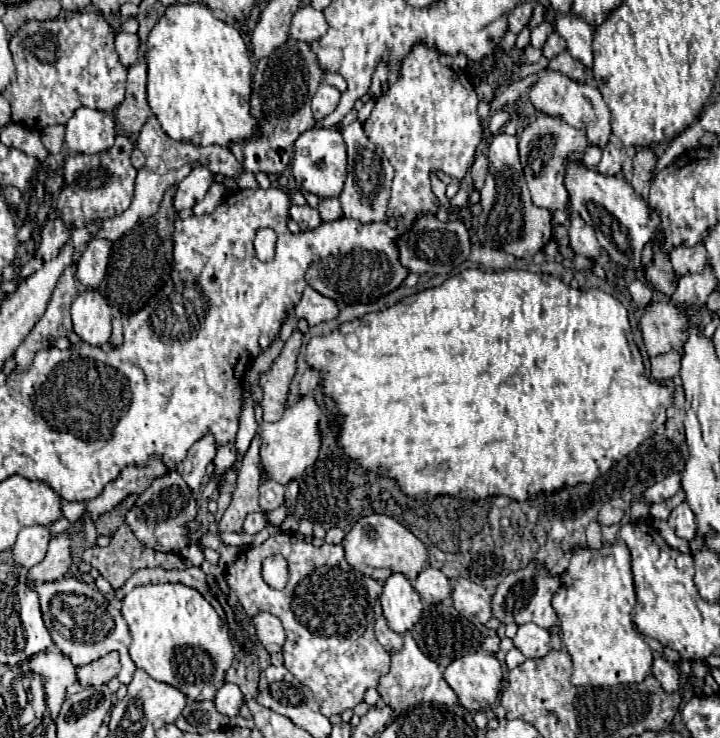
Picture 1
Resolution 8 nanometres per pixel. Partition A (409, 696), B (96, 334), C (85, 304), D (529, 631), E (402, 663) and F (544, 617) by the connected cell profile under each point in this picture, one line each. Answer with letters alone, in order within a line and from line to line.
A E
B C
D
F

